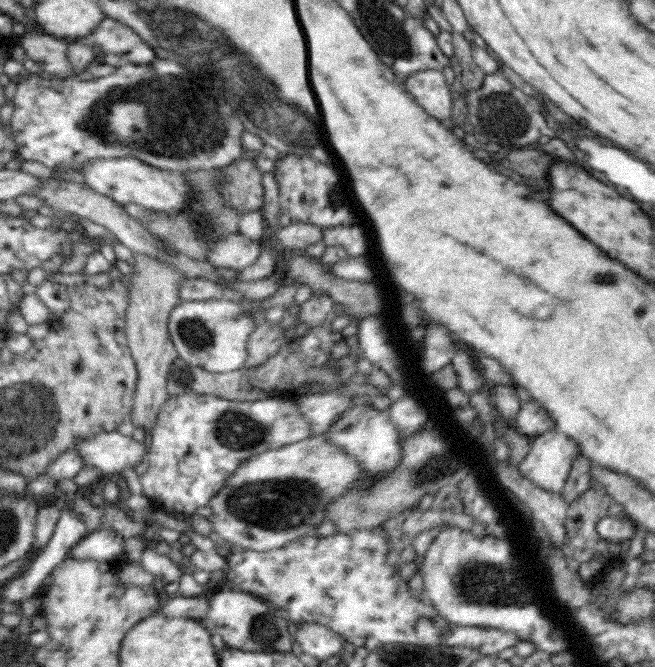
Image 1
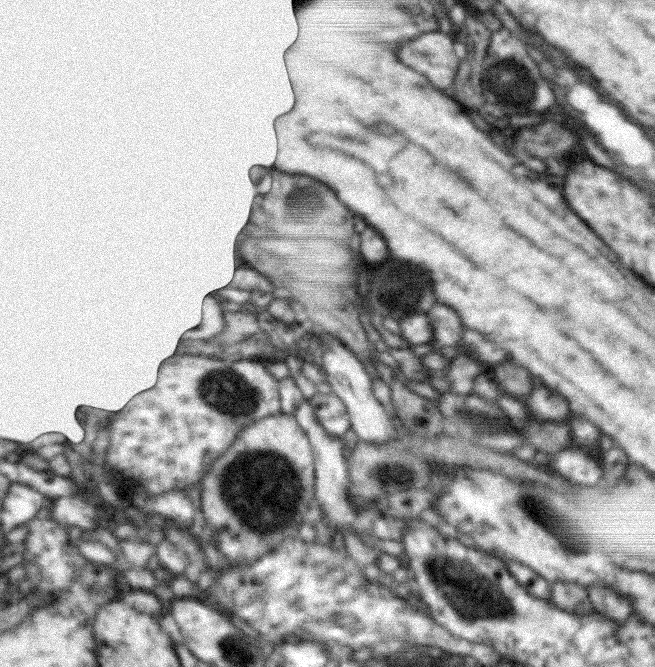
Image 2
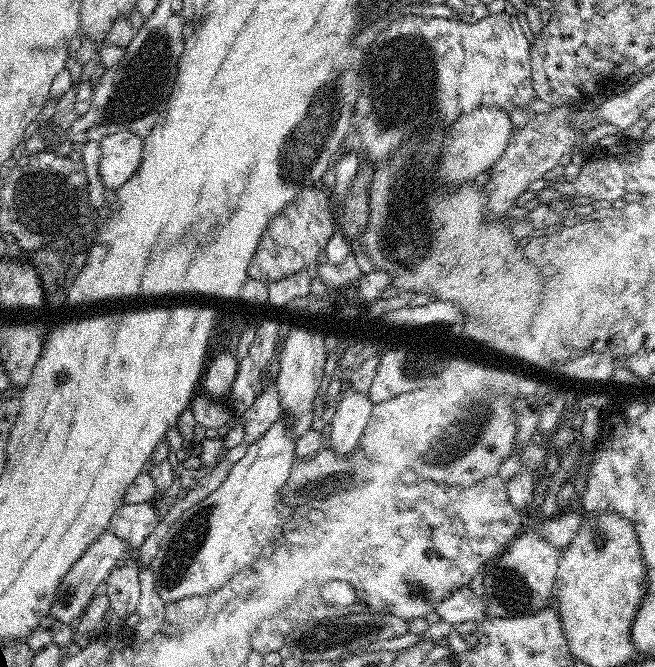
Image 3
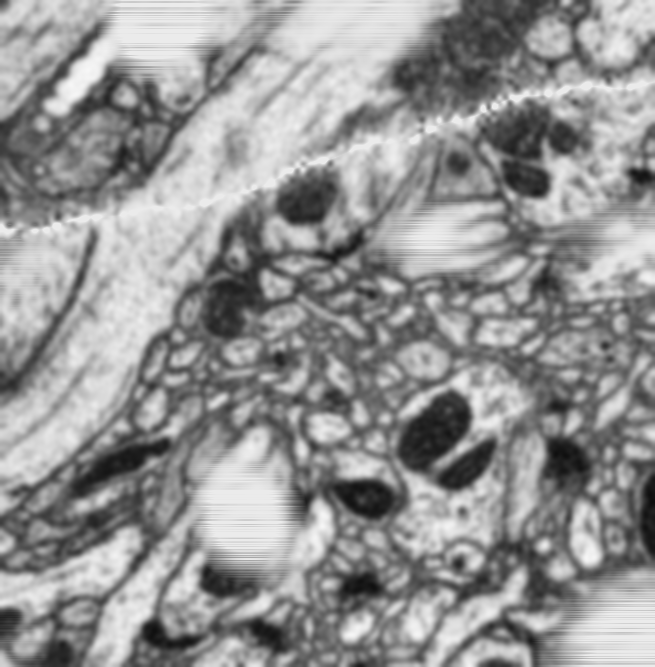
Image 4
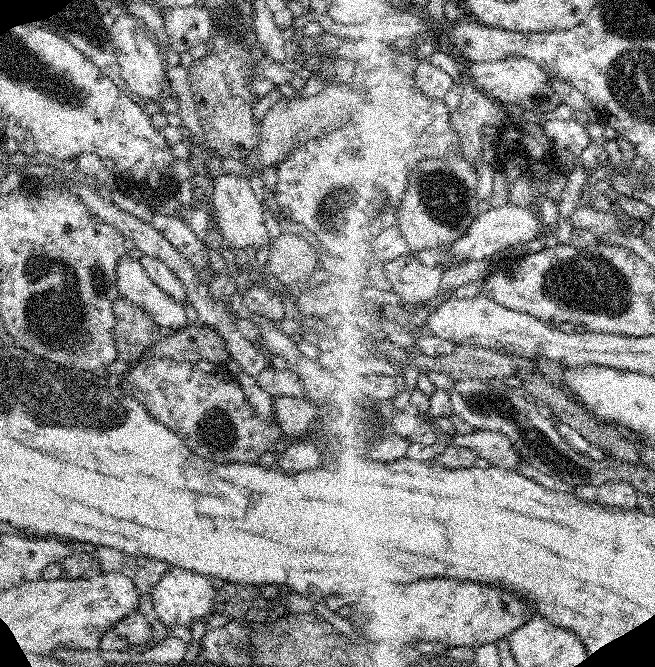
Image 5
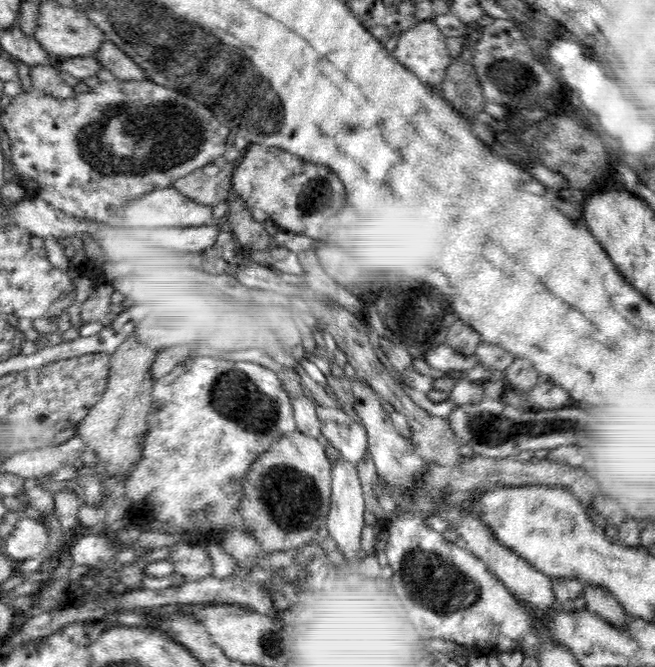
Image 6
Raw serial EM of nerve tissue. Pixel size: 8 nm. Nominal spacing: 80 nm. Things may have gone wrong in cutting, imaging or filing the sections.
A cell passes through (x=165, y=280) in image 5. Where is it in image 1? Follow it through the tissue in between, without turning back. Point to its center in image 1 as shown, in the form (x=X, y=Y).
(x=236, y=252)

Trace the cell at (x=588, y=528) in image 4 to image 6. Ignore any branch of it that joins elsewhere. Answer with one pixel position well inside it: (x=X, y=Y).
(x=26, y=541)

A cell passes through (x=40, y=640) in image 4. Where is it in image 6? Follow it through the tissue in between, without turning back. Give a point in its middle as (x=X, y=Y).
(x=596, y=599)

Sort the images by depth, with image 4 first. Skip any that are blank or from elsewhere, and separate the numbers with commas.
4, 5, 6, 2, 1, 3

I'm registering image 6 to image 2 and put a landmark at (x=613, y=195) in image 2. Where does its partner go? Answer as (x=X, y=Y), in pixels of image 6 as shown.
(x=628, y=210)

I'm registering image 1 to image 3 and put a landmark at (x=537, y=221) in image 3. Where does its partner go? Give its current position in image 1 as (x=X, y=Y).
(x=103, y=262)

